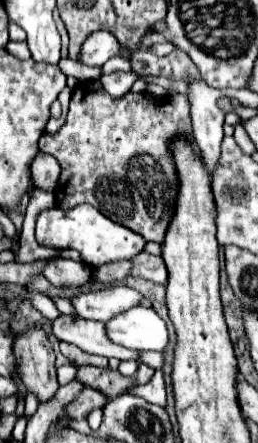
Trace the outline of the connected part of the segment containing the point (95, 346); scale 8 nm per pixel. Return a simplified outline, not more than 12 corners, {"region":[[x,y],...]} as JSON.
{"region":[[61,315],[53,335],[107,359],[139,363],[139,351],[107,337],[105,323]]}

